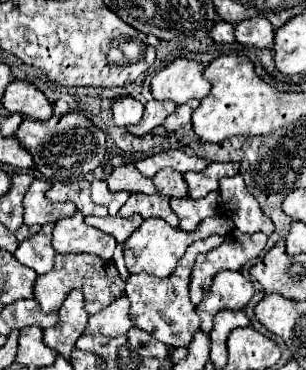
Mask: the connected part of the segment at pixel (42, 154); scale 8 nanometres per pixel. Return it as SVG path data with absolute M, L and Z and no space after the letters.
M66 113L62 117L52 115L48 121L24 119L16 131L16 139L28 153L32 153L38 171L50 183L84 179L86 173L102 165L106 153L104 131L80 113Z

